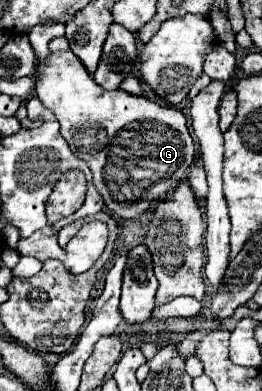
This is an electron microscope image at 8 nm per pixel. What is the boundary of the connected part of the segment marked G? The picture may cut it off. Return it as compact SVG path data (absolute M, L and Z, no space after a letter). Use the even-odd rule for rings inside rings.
M51 52L51 56L41 66L35 94L41 104L57 116L61 134L69 142L73 154L89 164L93 182L101 192L105 206L109 206L115 216L123 220L139 218L141 214L149 212L153 204L167 198L169 192L173 192L181 184L181 180L189 176L189 168L195 162L195 150L183 112L169 104L153 102L145 96L127 94L125 90L109 92L101 88L99 84L95 84L83 62L73 52Z

